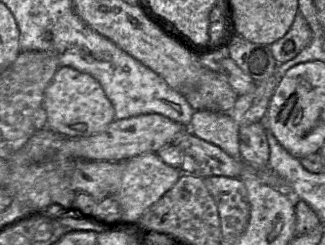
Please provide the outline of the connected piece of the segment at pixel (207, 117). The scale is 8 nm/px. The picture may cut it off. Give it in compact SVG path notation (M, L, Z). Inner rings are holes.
M197 110L188 127L196 137L218 146L235 159L242 159L239 150L239 125L227 113Z

